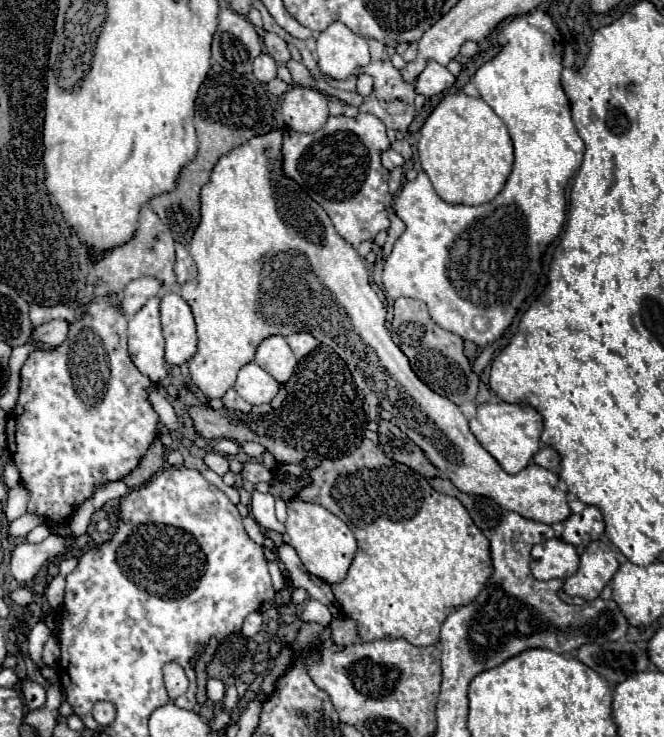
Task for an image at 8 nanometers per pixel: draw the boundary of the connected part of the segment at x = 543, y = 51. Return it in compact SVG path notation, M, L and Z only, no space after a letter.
M543 10L515 16L501 28L497 42L501 52L475 72L473 84L481 98L505 122L515 146L513 170L503 190L487 204L449 204L437 196L429 176L421 170L413 182L405 182L405 186L393 196L395 214L407 228L395 240L383 266L383 288L387 298L407 296L425 302L431 318L441 328L461 336L463 340L471 340L477 346L487 346L501 338L501 334L511 326L523 300L531 294L535 276L541 272L541 256L559 236L565 222L565 186L573 172L579 170L585 152L585 144L573 126L569 100L561 86L565 42L551 16Z

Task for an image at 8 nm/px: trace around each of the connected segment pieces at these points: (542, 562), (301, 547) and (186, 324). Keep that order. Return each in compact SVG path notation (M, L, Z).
M551 538L531 550L531 572L537 580L569 578L579 568L577 548L561 538Z
M291 500L285 528L287 528L289 544L297 550L303 566L311 574L325 580L327 584L339 584L345 580L347 570L353 562L353 554L357 552L357 542L353 532L347 528L347 524L341 522L341 518L325 512L325 508L317 504Z
M175 292L161 298L161 324L165 334L165 362L185 364L197 352L197 332L189 304Z

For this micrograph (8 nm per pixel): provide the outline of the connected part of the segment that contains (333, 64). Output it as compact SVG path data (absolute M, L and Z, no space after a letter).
M333 22L327 30L323 30L317 38L317 66L319 70L333 78L333 80L345 80L349 78L357 68L363 68L369 64L369 40L353 34L345 24Z

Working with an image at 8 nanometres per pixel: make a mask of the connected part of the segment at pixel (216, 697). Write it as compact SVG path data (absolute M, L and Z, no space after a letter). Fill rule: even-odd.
M207 680L207 696L213 700L213 702L221 702L223 696L225 696L225 684L221 680Z

